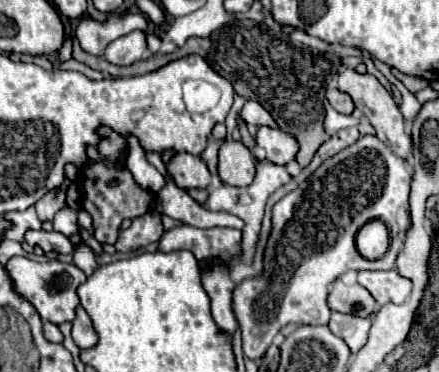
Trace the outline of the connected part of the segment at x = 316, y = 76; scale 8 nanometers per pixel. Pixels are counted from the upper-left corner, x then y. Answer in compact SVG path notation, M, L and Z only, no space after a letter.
M235 19L233 23L221 27L215 31L215 35L207 39L189 39L175 55L155 55L145 61L137 61L129 67L115 67L107 63L103 57L87 55L79 41L73 37L73 59L89 65L91 69L97 69L111 77L131 77L131 75L145 75L161 69L163 65L187 57L191 53L197 53L205 57L205 61L227 81L231 81L237 95L245 99L261 101L273 119L277 121L279 129L295 135L299 139L299 155L297 163L301 167L307 167L317 153L317 149L329 139L329 135L323 131L323 101L325 101L325 85L331 77L331 67L335 61L335 73L341 65L341 57L325 55L317 49L311 49L303 43L293 43L289 35L281 31L269 29L265 23L257 23L251 19Z

